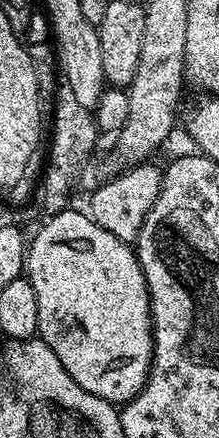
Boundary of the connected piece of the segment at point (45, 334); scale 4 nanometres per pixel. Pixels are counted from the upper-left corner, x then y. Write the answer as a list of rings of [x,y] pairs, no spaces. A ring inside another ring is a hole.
[[[75,208],[63,210],[61,214],[53,214],[47,221],[26,246],[26,277],[34,288],[34,296],[38,296],[38,336],[54,352],[54,356],[62,360],[62,368],[66,368],[66,372],[70,372],[70,376],[74,376],[74,380],[78,380],[78,384],[86,388],[86,392],[94,392],[94,396],[113,404],[128,402],[144,389],[148,375],[152,372],[152,301],[135,249],[129,243],[118,240],[118,236],[110,236],[106,228],[99,226],[87,213],[79,214]]]

